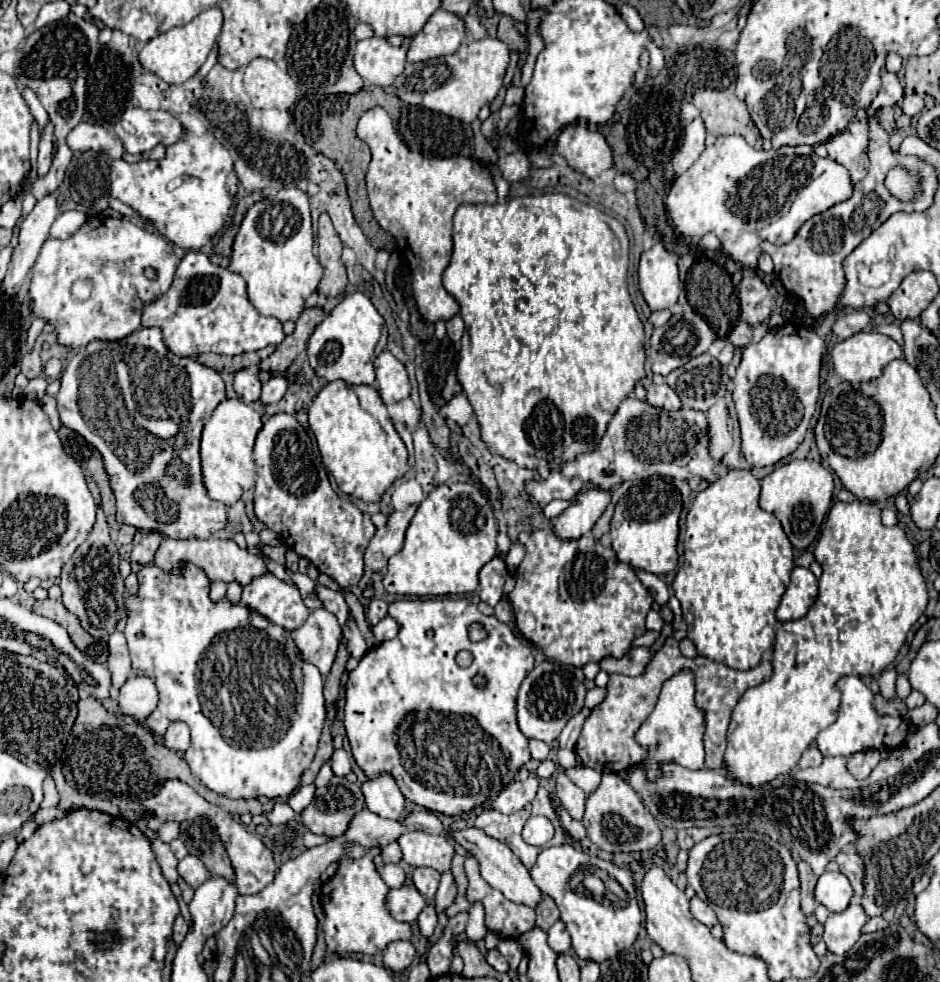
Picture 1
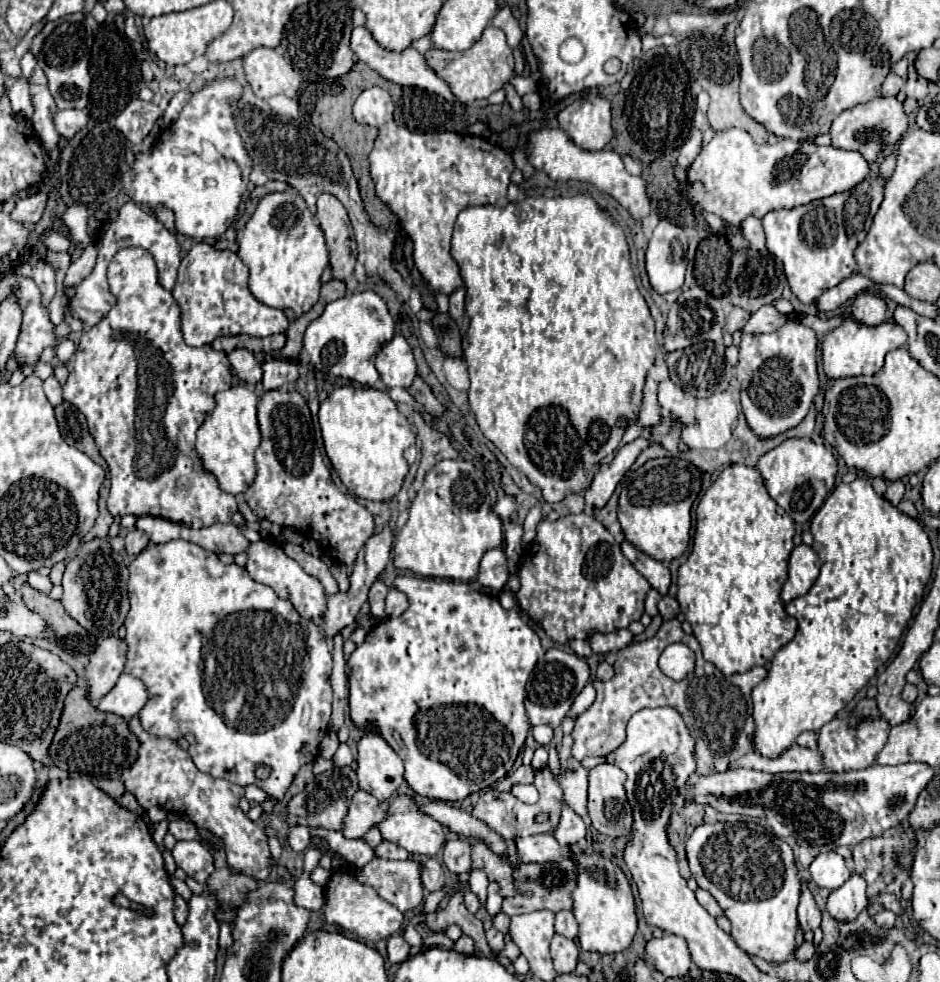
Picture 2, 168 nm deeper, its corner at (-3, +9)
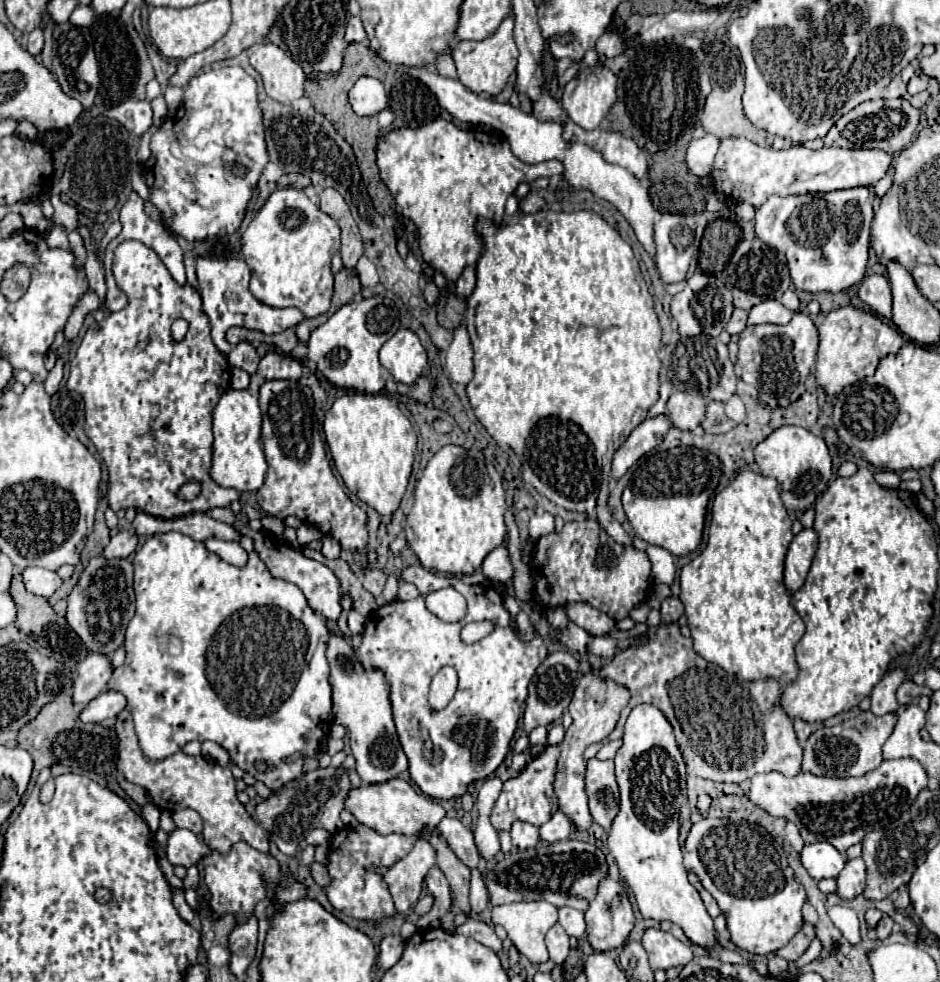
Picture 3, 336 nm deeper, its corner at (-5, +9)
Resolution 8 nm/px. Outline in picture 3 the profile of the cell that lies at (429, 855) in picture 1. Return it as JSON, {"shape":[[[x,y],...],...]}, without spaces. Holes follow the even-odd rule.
{"shape":[[[391,778],[387,782],[381,782],[379,786],[361,784],[359,788],[351,788],[347,794],[345,810],[349,810],[361,824],[377,830],[379,834],[399,832],[409,836],[419,836],[425,828],[437,828],[437,824],[445,816],[445,808],[441,804],[415,792],[415,788],[401,778]]]}

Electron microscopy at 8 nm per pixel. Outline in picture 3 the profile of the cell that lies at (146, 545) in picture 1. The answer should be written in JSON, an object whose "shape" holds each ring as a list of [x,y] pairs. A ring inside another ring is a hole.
{"shape":[[[119,532],[111,538],[111,542],[105,546],[103,556],[107,560],[111,558],[129,558],[137,548],[137,534],[135,532]]]}

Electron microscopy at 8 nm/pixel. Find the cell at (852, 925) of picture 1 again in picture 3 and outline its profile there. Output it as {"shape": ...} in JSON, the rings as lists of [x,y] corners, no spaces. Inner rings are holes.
{"shape":[[[853,858],[847,860],[845,868],[837,876],[837,894],[841,898],[855,898],[865,890],[865,862],[863,858]]]}

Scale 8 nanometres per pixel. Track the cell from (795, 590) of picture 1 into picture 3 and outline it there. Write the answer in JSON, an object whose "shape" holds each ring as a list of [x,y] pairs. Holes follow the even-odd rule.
{"shape":[[[803,528],[791,540],[785,556],[785,586],[789,592],[795,592],[803,586],[815,550],[817,550],[817,532],[813,528]]]}

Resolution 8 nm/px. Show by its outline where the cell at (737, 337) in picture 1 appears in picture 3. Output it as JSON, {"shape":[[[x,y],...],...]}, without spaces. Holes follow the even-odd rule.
{"shape":[[[735,308],[731,320],[729,320],[727,326],[725,326],[725,330],[727,330],[729,334],[741,334],[745,326],[747,326],[747,312],[741,310],[741,308]]]}

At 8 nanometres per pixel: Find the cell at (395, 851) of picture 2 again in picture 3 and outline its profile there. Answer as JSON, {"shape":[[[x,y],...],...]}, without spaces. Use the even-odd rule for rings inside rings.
{"shape":[[[355,826],[343,828],[331,836],[329,842],[329,886],[325,886],[325,894],[335,910],[353,916],[357,920],[383,920],[395,914],[393,898],[389,894],[382,875],[375,870],[375,866],[393,866],[399,858],[405,858],[417,842],[415,838],[407,838],[405,834],[379,834],[369,826]]]}

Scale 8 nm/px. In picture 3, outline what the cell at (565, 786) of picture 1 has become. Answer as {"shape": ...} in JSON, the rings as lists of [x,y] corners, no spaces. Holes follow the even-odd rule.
{"shape":[[[589,670],[583,674],[575,686],[573,700],[569,704],[569,714],[573,716],[571,726],[565,732],[565,738],[561,742],[561,754],[559,754],[559,766],[555,772],[555,796],[559,800],[559,810],[573,822],[575,830],[585,832],[593,824],[589,808],[587,808],[587,794],[585,794],[585,758],[583,752],[589,744],[601,742],[611,734],[615,728],[619,714],[623,706],[627,706],[631,698],[631,692],[625,686],[619,686],[617,682],[611,682],[607,678],[601,678],[597,670]]]}

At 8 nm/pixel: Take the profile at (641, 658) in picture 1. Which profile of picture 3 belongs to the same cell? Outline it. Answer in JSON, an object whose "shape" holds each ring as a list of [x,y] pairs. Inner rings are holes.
{"shape":[[[567,602],[565,612],[567,612],[569,620],[573,620],[577,626],[585,628],[587,632],[591,632],[595,636],[603,636],[603,634],[609,634],[611,630],[615,630],[613,618],[609,618],[601,610],[595,610],[593,606],[587,606],[587,602]]]}

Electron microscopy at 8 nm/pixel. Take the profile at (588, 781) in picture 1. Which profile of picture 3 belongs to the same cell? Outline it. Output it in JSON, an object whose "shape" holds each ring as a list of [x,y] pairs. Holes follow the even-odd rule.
{"shape":[[[611,740],[611,742],[607,742],[607,744],[597,752],[597,758],[599,758],[599,760],[609,760],[609,758],[613,758],[613,756],[617,754],[617,750],[619,750],[621,744],[623,744],[621,740]]]}

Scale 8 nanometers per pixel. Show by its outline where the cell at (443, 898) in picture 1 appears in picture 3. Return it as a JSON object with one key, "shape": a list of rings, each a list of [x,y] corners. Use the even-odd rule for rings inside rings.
{"shape":[[[445,816],[439,822],[437,830],[449,842],[449,846],[459,856],[459,860],[463,860],[469,868],[477,868],[477,864],[479,864],[479,852],[477,852],[475,840],[473,840],[473,832],[469,828],[465,828],[457,818]]]}

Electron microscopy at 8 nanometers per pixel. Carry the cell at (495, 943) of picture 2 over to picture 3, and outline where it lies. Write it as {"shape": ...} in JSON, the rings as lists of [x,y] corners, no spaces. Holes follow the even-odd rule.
{"shape":[[[467,918],[465,924],[455,926],[455,932],[463,934],[463,936],[469,936],[469,938],[481,942],[483,946],[495,950],[495,952],[501,950],[501,940],[497,938],[495,930],[489,924],[485,924],[483,920],[479,920],[479,918]]]}

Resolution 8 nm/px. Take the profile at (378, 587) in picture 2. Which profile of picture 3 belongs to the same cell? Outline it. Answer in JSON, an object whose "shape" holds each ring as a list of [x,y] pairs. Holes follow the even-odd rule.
{"shape":[[[369,568],[361,582],[363,582],[365,590],[369,590],[373,596],[379,596],[385,588],[385,572],[379,568]]]}

